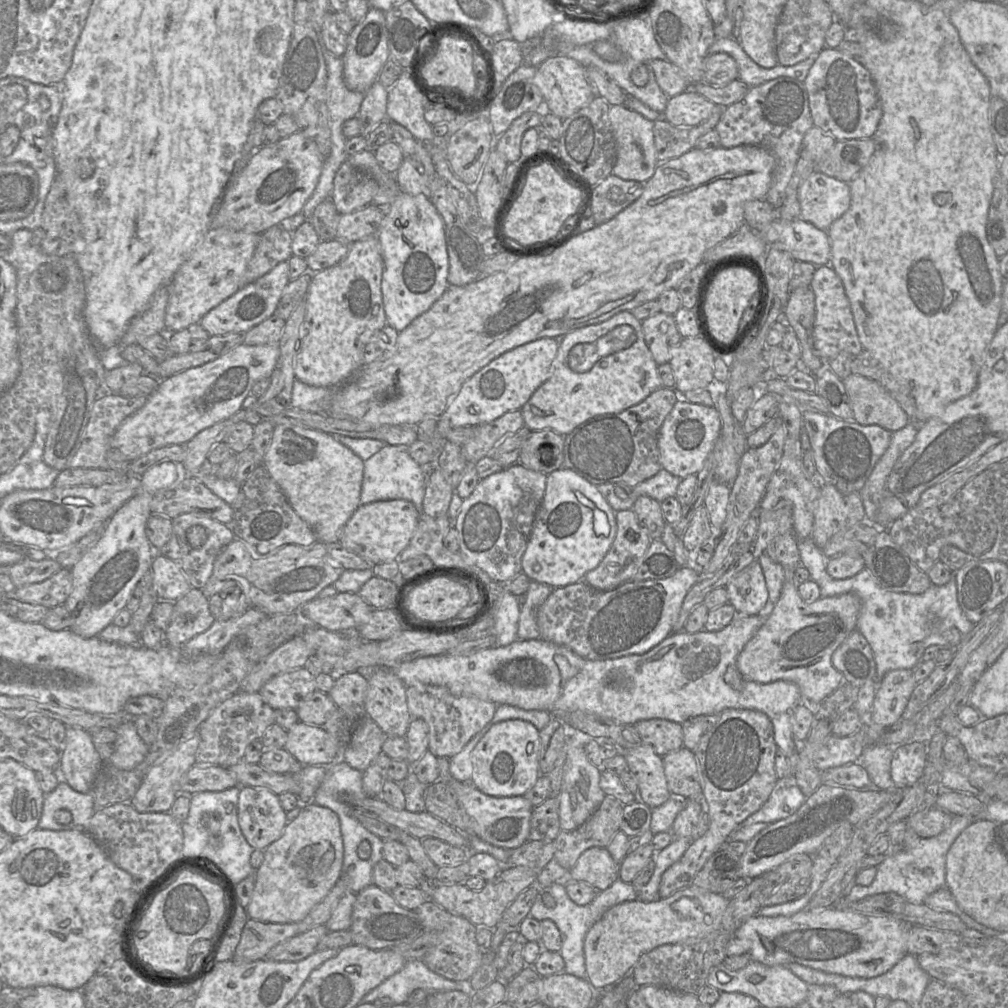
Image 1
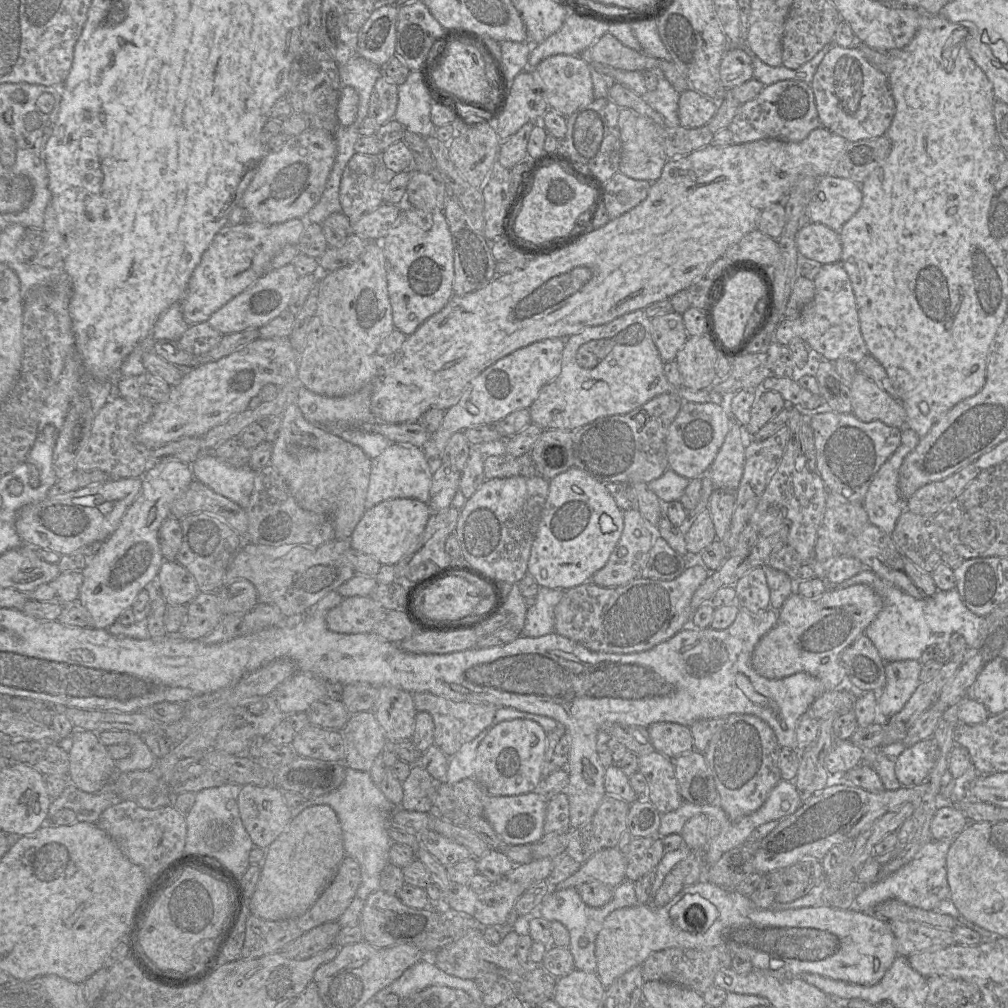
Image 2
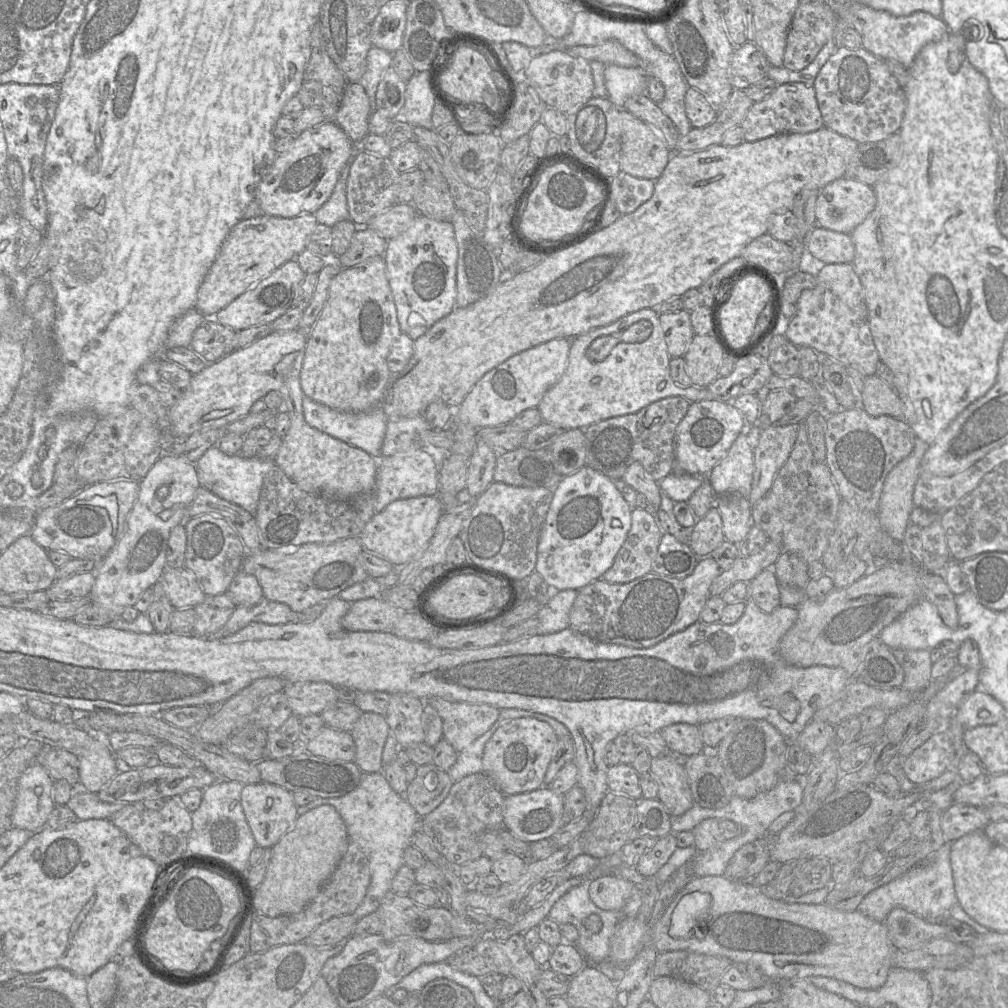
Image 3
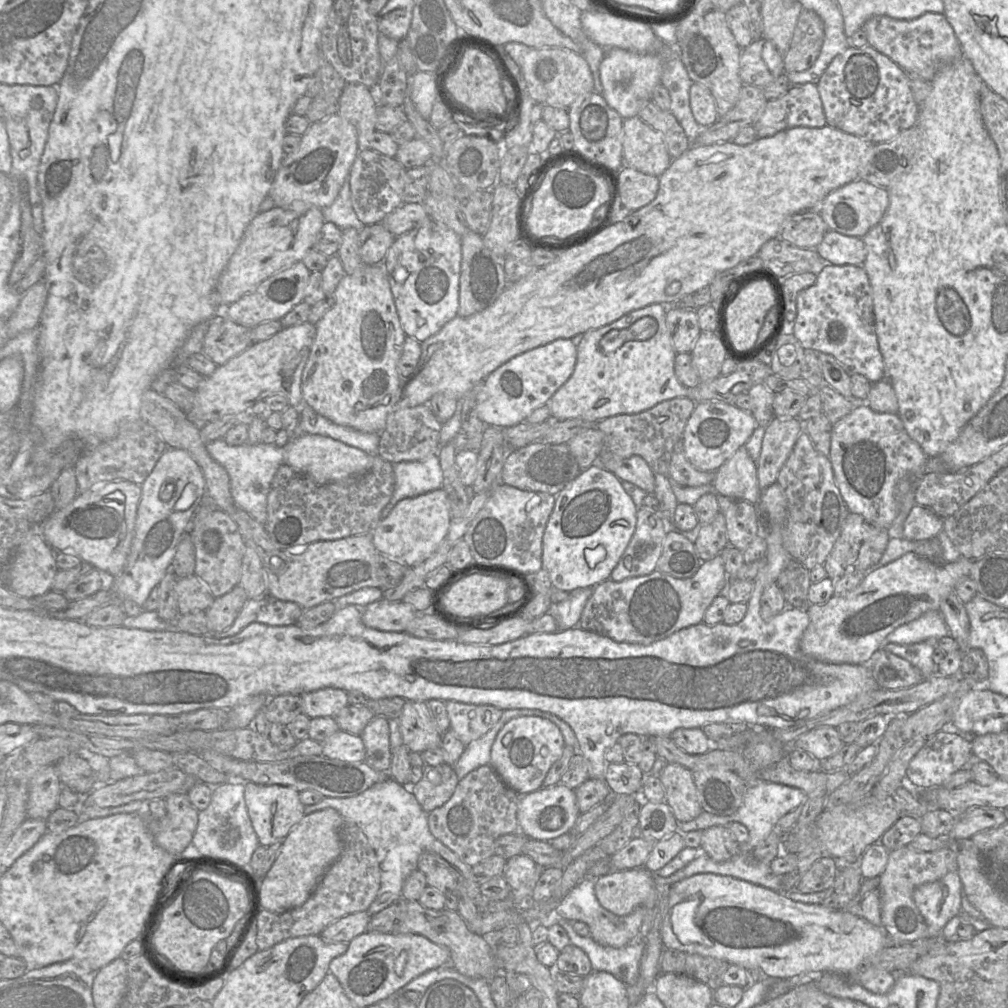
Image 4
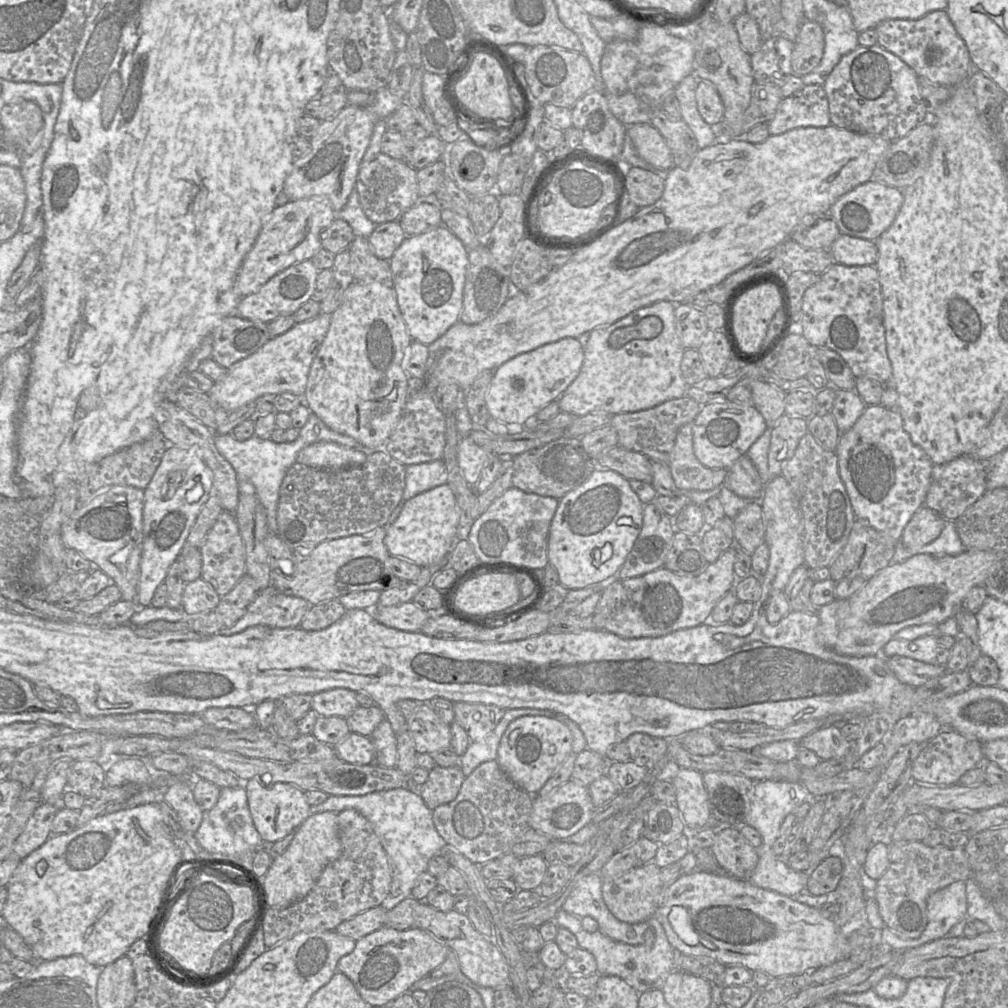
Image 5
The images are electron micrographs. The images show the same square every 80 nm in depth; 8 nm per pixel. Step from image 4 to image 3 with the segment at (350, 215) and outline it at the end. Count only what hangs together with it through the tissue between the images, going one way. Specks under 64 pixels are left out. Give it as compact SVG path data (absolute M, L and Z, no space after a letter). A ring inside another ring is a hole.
M352 154L344 165L330 197L314 212L319 224L332 227L342 220L350 220L346 197L346 183L353 159Z

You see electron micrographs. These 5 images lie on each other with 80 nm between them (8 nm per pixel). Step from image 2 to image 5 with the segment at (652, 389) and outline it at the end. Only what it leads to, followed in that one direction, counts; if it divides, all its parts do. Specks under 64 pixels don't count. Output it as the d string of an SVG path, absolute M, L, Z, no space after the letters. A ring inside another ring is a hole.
M659 301L639 308L613 324L590 331L580 373L557 399L560 411L578 417L591 412L615 415L646 410L685 396L688 385L683 380L680 369L685 349L677 334L674 309L671 302Z

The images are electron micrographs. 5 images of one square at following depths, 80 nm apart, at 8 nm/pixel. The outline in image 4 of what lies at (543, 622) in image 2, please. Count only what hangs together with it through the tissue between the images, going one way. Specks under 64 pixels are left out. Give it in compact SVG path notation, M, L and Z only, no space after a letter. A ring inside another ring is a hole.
M593 587L576 589L570 592L565 601L552 604L547 613L555 618L558 631L565 631L578 626L582 611L592 592Z

